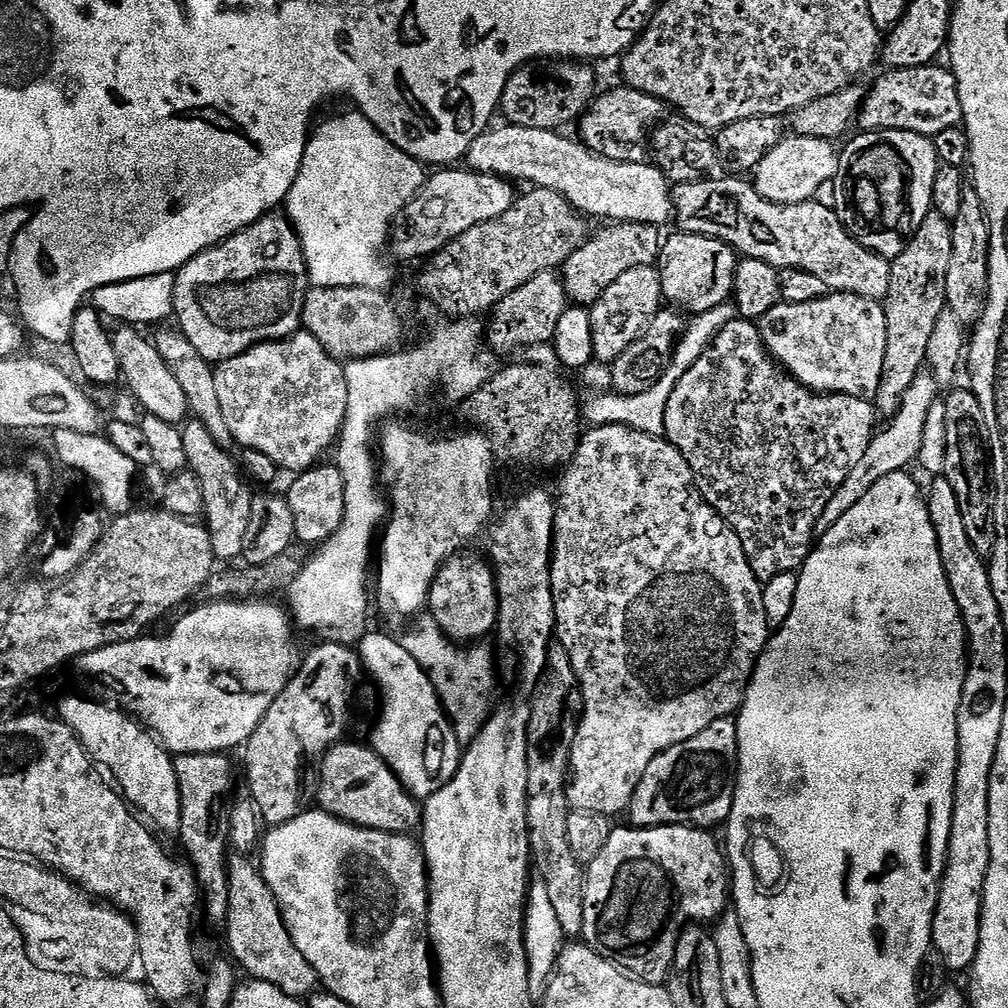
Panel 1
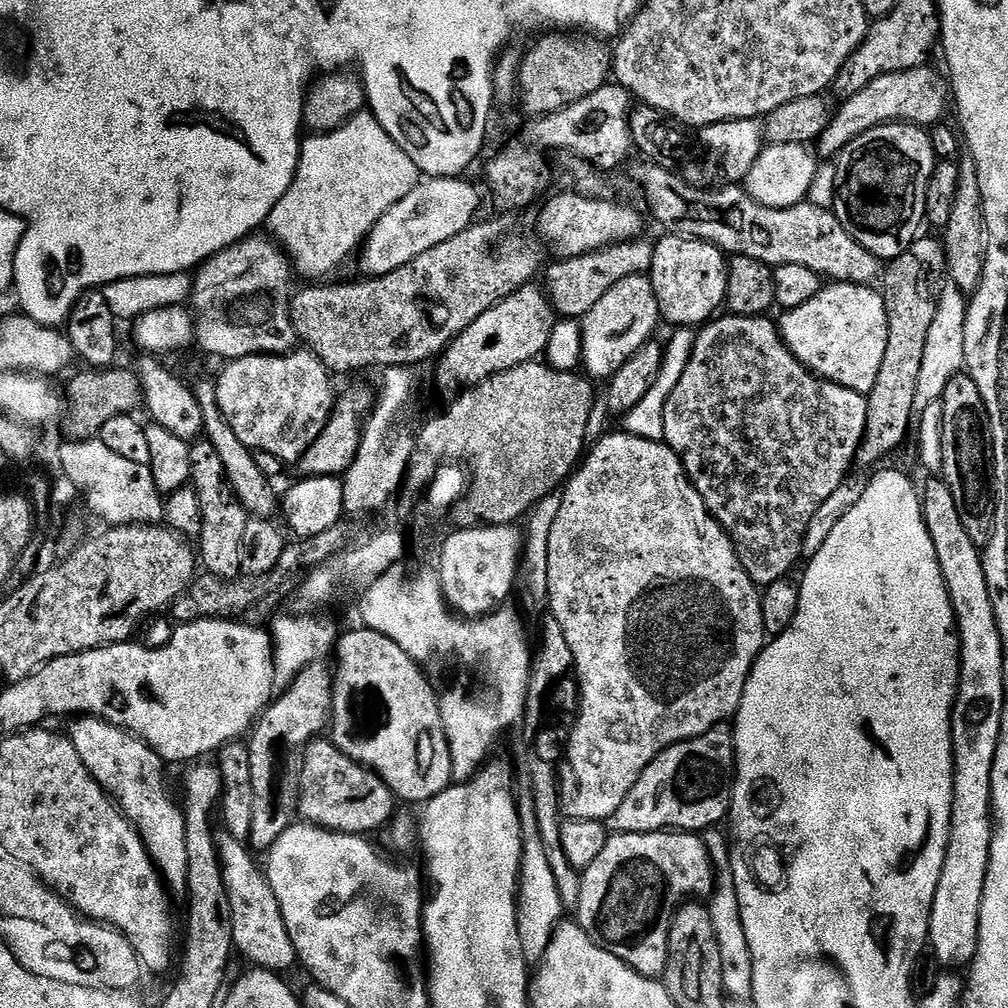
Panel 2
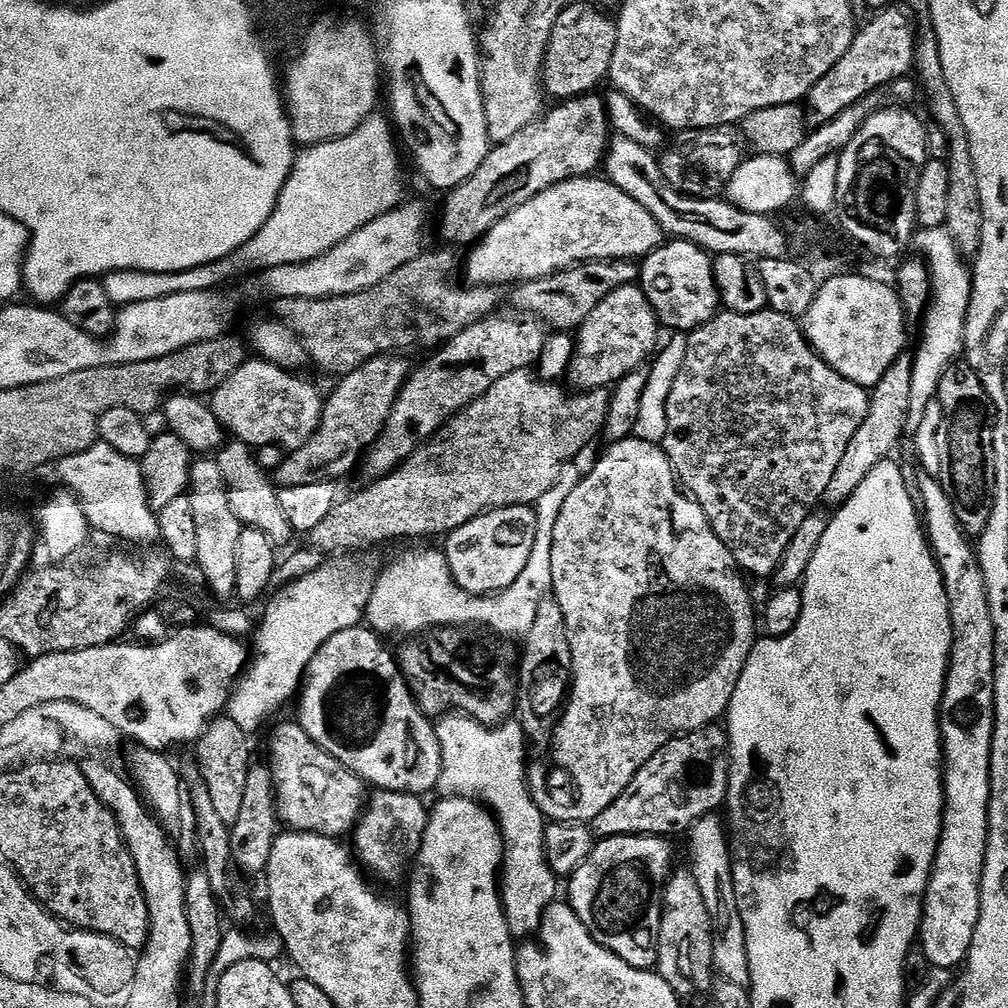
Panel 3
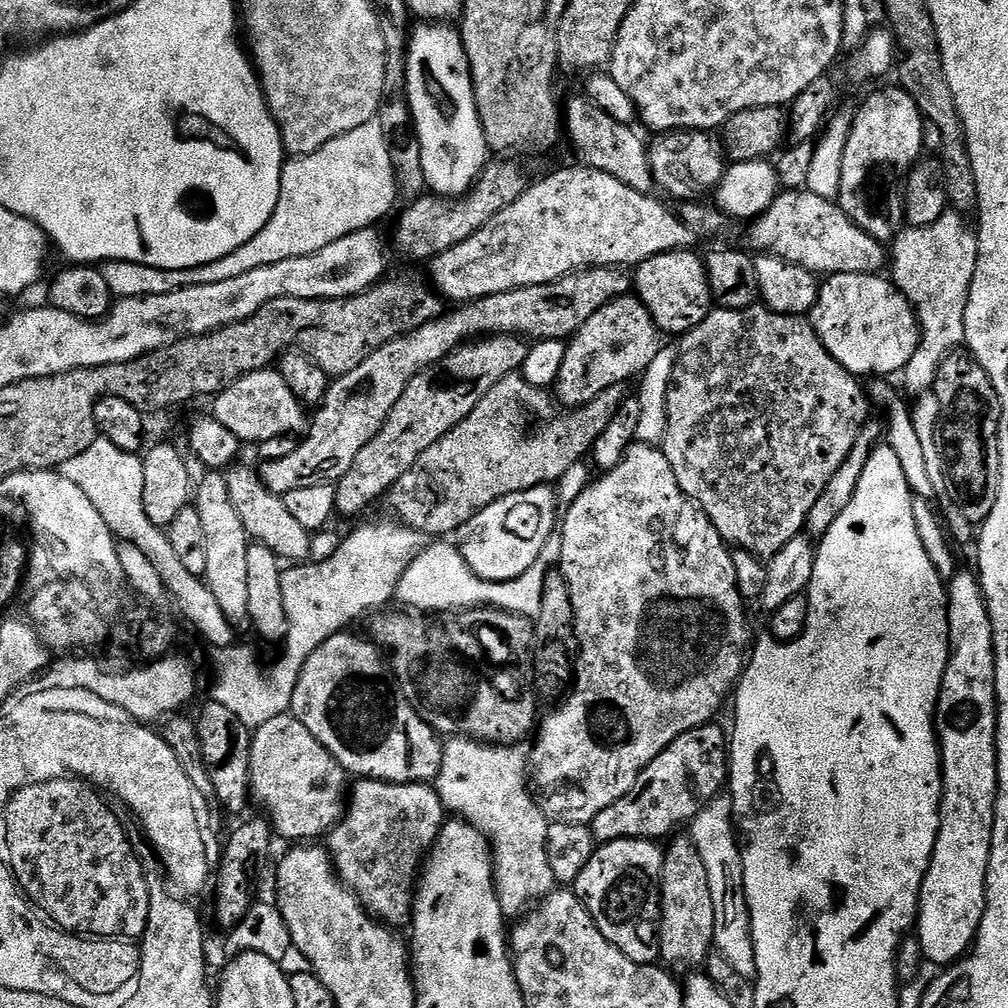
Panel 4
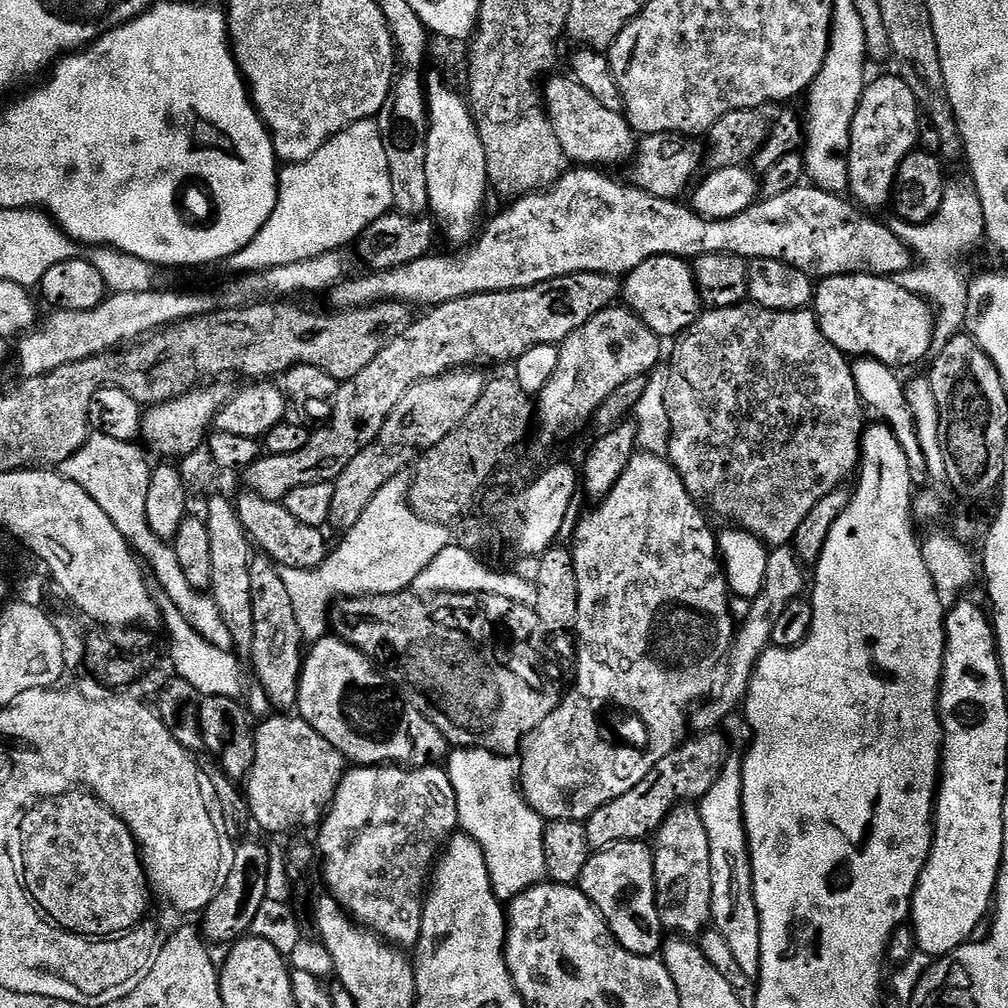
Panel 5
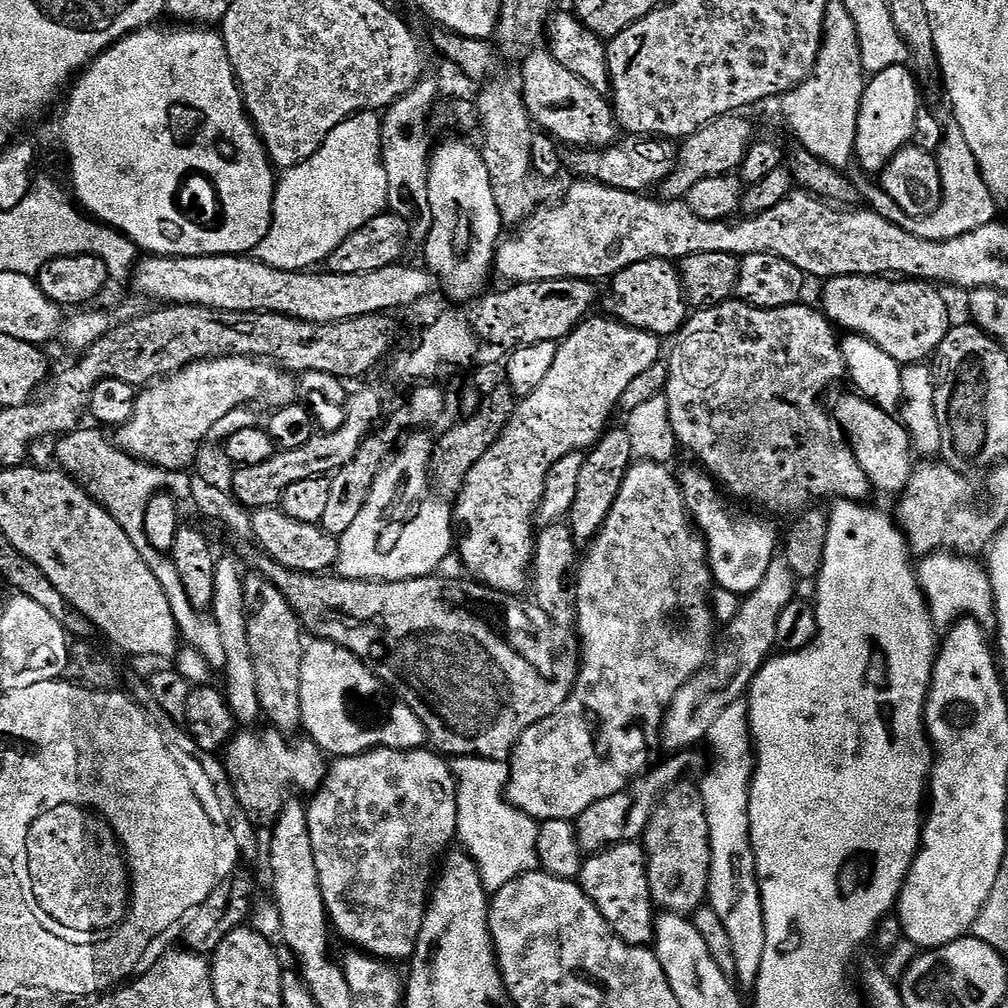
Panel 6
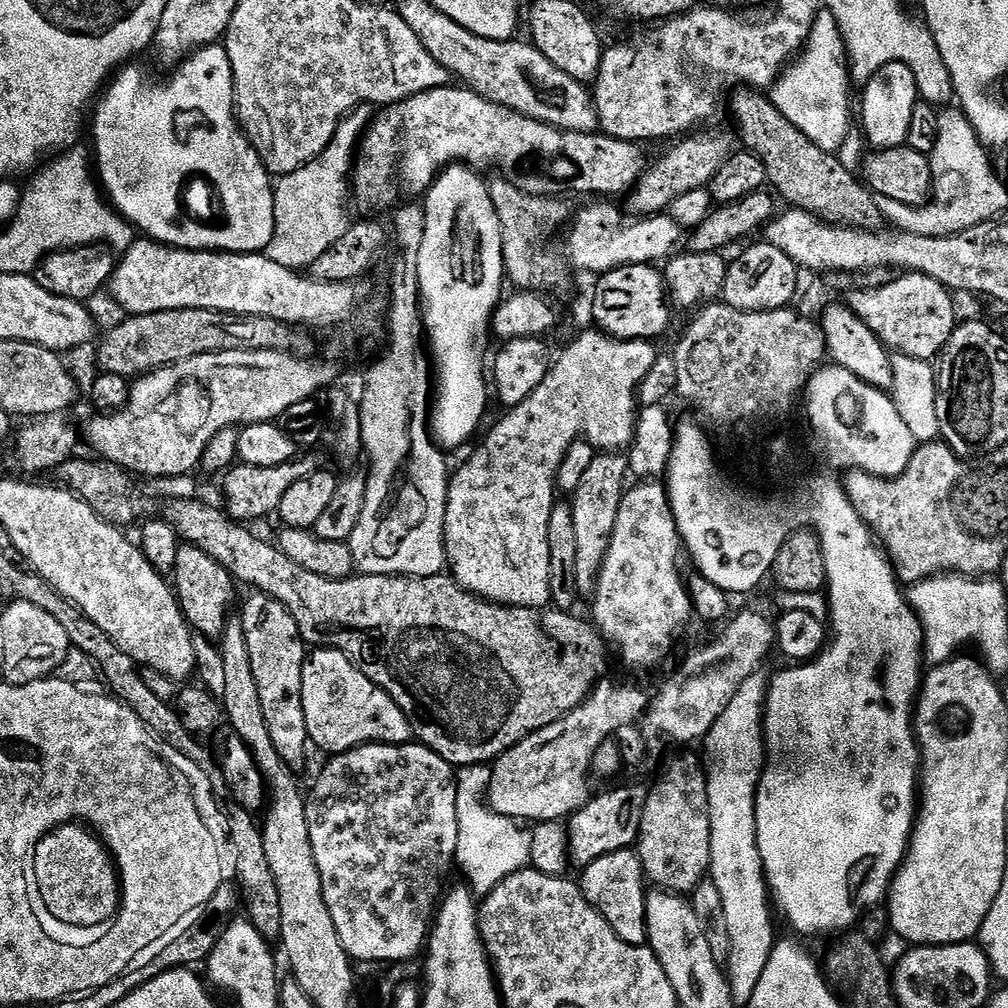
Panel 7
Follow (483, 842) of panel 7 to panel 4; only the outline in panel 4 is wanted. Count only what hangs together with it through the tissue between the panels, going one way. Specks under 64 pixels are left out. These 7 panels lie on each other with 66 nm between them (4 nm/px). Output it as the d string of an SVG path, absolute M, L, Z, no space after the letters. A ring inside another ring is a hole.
M454 736L443 741L444 753L442 754L442 766L440 767L440 773L436 775L434 781L434 787L436 793L439 794L440 800L444 803L445 809L449 813L455 814L459 819L466 820L468 823L473 824L476 829L488 839L489 844L492 845L492 858L496 865L496 897L500 903L500 909L503 910L505 917L520 918L525 915L533 906L540 903L545 896L551 894L557 887L554 874L550 870L550 858L546 858L546 834L548 833L548 826L550 823L549 817L544 817L542 809L536 805L534 797L528 793L528 784L530 788L530 760L523 752L523 747L509 746L507 744L490 744L487 742L481 742L478 740L469 740L467 736Z

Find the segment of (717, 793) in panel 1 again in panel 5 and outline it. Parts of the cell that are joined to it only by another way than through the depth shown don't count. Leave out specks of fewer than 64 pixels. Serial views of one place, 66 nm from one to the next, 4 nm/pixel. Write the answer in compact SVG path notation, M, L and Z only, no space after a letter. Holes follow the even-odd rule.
M708 730L696 734L693 740L685 739L677 744L675 750L666 754L662 762L636 781L634 790L626 790L618 798L606 802L588 816L584 829L588 835L588 847L592 850L608 848L611 844L620 844L624 840L644 840L649 834L655 834L672 809L680 802L698 802L718 782L728 761L730 749L720 730Z

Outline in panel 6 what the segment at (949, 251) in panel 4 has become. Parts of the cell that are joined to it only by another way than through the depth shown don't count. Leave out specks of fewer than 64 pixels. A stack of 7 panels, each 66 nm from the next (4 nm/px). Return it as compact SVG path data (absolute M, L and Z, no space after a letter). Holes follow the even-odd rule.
M955 122L949 123L944 130L944 141L939 152L935 153L936 161L940 167L940 177L942 178L942 198L940 205L935 208L928 216L908 216L896 205L890 198L890 194L886 194L879 183L872 184L867 175L863 171L856 170L856 173L851 173L850 179L852 187L856 189L857 197L861 201L865 200L867 207L871 211L876 212L882 218L886 218L890 222L894 222L898 226L902 226L902 230L906 230L910 234L914 234L923 240L949 240L950 238L958 238L962 234L970 234L970 230L978 230L978 226L986 226L993 223L997 219L998 209L994 198L990 194L990 190L986 186L986 182L982 178L982 174L978 170L978 162L974 158L970 146L966 142L966 137L962 135L962 130Z

